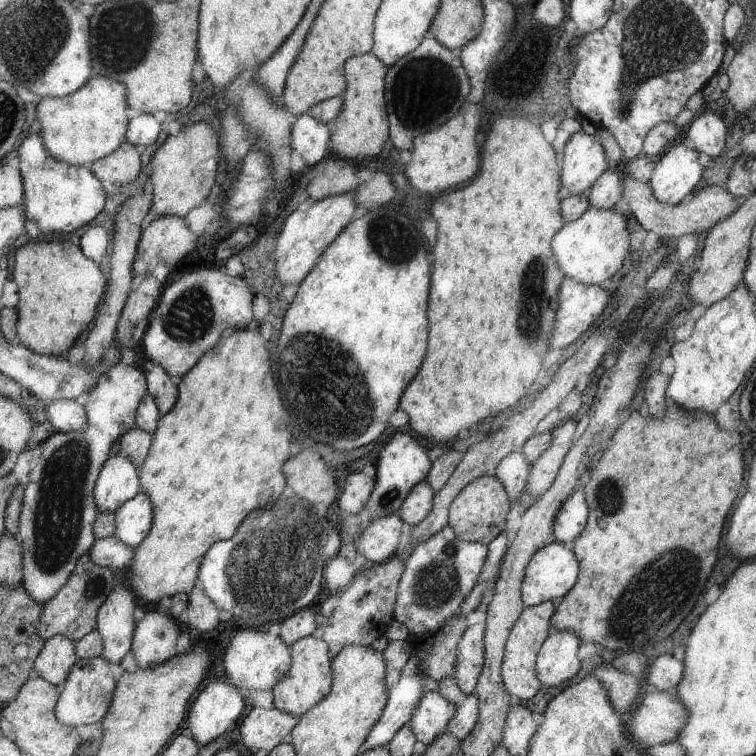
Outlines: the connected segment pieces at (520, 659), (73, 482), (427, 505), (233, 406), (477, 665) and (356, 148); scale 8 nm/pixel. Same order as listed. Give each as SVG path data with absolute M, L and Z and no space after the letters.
M546 601L533 607L526 607L520 613L520 618L516 621L511 636L508 637L506 656L503 658L502 664L502 677L504 686L510 691L515 701L525 704L527 700L532 700L536 696L536 692L540 690L540 681L536 676L535 662L540 647L548 638L548 634L550 634L551 618L556 612L556 607L552 601Z
M121 361L112 369L104 371L88 392L88 401L84 406L87 416L86 428L81 433L54 433L47 441L38 446L32 446L30 452L29 485L23 493L23 503L19 516L18 534L14 536L23 546L23 582L24 590L42 606L50 601L55 594L71 578L78 564L79 557L88 553L95 544L94 524L100 510L94 497L97 478L103 469L104 460L112 444L134 428L134 418L138 413L140 403L146 396L146 381L144 372L136 366Z
M427 480L419 482L404 499L398 515L407 526L417 525L434 509L435 494L435 489L431 486L431 483Z
M260 323L252 327L232 330L222 336L224 340L220 346L207 350L200 361L182 377L182 381L177 385L177 401L170 412L159 418L158 428L153 436L150 450L140 468L140 480L143 484L143 492L151 497L151 503L154 507L154 524L151 526L148 536L136 547L134 562L126 572L123 572L123 582L133 588L139 603L146 607L158 606L158 602L164 597L171 597L178 593L189 594L199 582L199 568L207 550L215 542L223 541L235 536L238 532L242 520L256 508L260 508L260 498L262 492L266 496L264 504L276 502L280 494L284 492L284 470L283 466L290 458L290 444L292 444L292 414L282 402L280 388L276 388L276 378L270 368L270 352L268 344L264 340L260 330Z
M486 622L470 625L458 644L458 668L455 679L467 694L475 692L486 661Z
M375 54L356 55L346 62L347 90L342 94L342 110L333 122L331 147L334 157L346 160L362 160L366 156L380 154L389 140L389 120L387 117L386 76L389 67L384 66Z

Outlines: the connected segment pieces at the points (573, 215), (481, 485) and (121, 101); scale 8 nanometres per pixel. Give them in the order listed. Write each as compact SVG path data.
M588 192L564 198L563 218L568 222L555 234L552 250L566 277L587 285L604 285L624 264L630 250L630 234L626 230L626 216L614 207L590 207Z
M495 475L479 476L467 484L452 501L449 506L448 525L464 541L484 545L494 541L505 530L504 524L510 508L510 498L506 491L506 487Z
M98 76L91 78L86 85L76 90L75 93L63 97L44 97L36 106L36 119L40 122L39 134L43 137L50 153L60 161L83 167L89 167L93 162L107 157L115 152L124 143L124 134L128 126L126 110L126 86L116 79Z

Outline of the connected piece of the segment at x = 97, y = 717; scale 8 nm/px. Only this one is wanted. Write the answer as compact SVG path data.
M104 657L79 659L67 677L64 690L59 694L58 704L55 706L55 715L61 723L68 726L82 726L101 722L111 708L110 698L117 684L110 672L110 664Z

